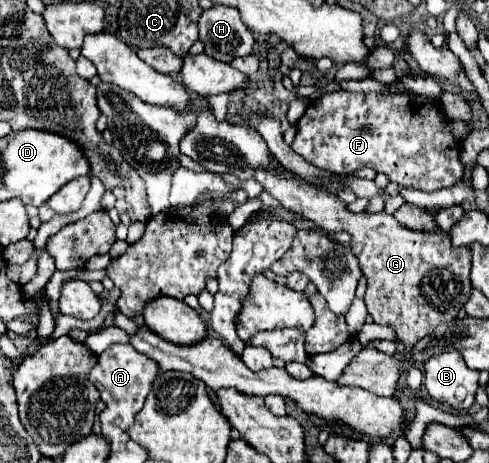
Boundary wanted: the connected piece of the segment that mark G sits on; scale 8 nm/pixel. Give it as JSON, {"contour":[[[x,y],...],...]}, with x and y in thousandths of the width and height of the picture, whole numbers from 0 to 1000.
{"contour":[[[524,367],[519,384],[585,454],[650,484],[650,492],[671,505],[708,497],[720,510],[716,536],[732,557],[740,592],[753,600],[744,635],[753,678],[769,700],[802,704],[810,734],[830,752],[883,721],[896,700],[928,691],[949,665],[949,652],[957,652],[957,635],[965,631],[961,540],[924,536],[912,501],[847,501],[818,488],[818,479],[789,458],[716,462],[703,436],[687,432],[679,419],[605,389],[569,389],[544,367]]]}

